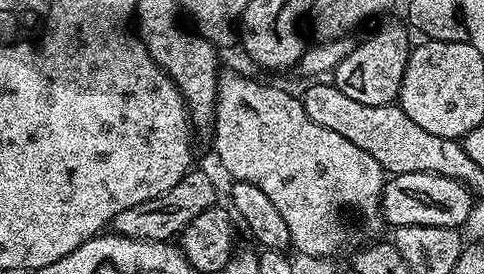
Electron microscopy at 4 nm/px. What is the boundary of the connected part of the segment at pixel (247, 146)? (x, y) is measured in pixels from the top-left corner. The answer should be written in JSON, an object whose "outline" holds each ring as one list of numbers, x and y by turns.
{"outline":[[220,73,219,87,217,88,217,100,215,101,215,121,213,123,213,135,215,134,215,154,219,157,219,162,232,175,230,176,236,182,248,182,257,184,265,196,269,196,269,201,277,207,277,212,285,219,285,224,289,227,289,236,291,237,291,246,299,249,307,258,335,258,338,254,350,255,378,239,382,230,385,230,383,221,383,211,379,209,383,199,383,184,385,181,385,171,369,152,361,152,357,144,349,144,345,136,338,132,329,132,329,128,321,128,309,120,309,116,303,107,302,97,290,94,287,90,282,90,279,86,266,86,263,82,257,82,253,78,246,78,243,74]]}

